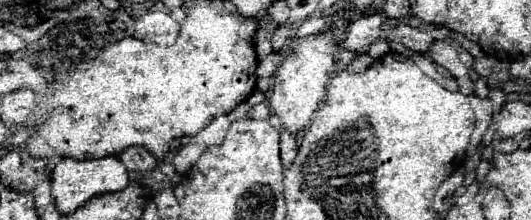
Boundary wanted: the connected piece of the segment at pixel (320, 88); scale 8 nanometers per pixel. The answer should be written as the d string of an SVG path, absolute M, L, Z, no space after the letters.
M322 34L322 36L308 36L300 40L290 54L282 60L278 66L276 74L270 78L272 80L272 108L280 116L284 128L292 134L300 132L302 128L308 126L314 110L318 108L320 100L326 94L326 86L330 78L334 76L334 54L332 54L332 38Z

